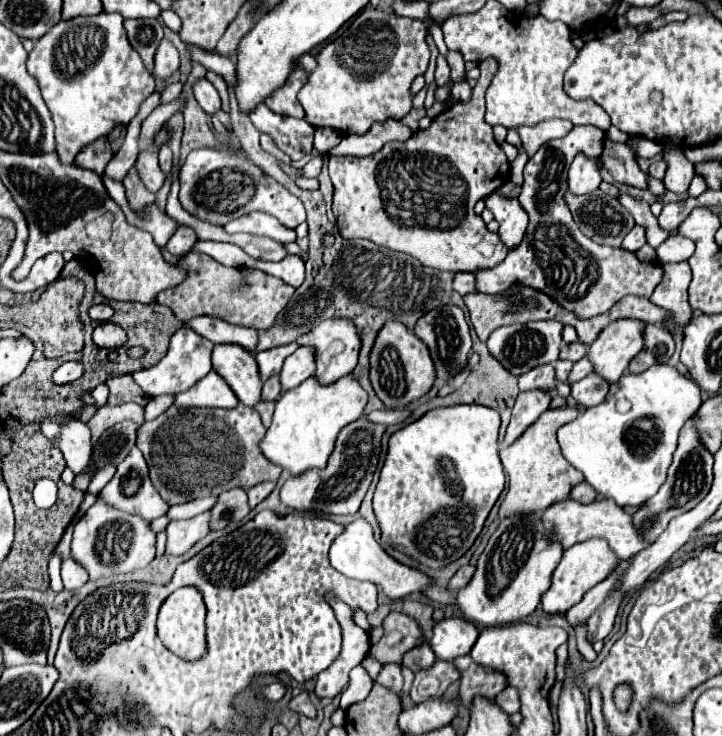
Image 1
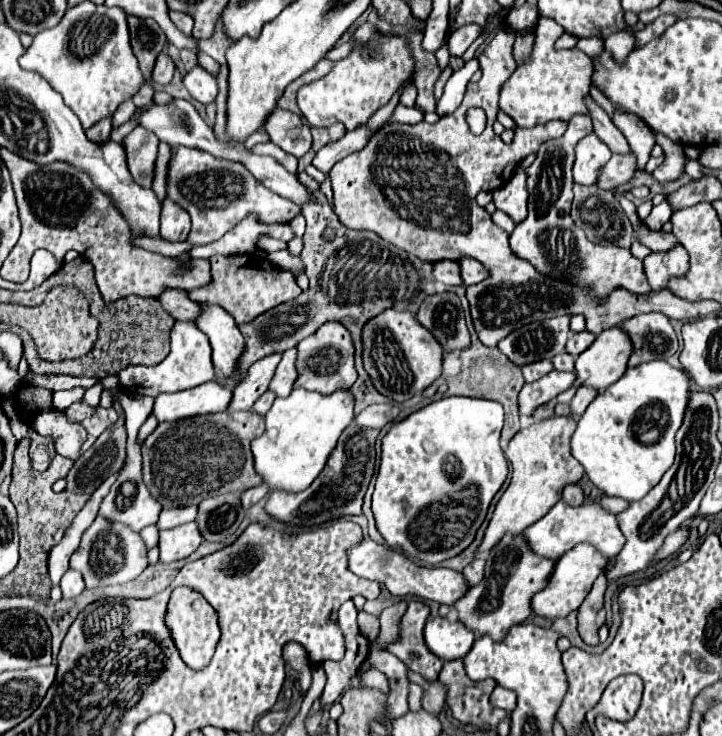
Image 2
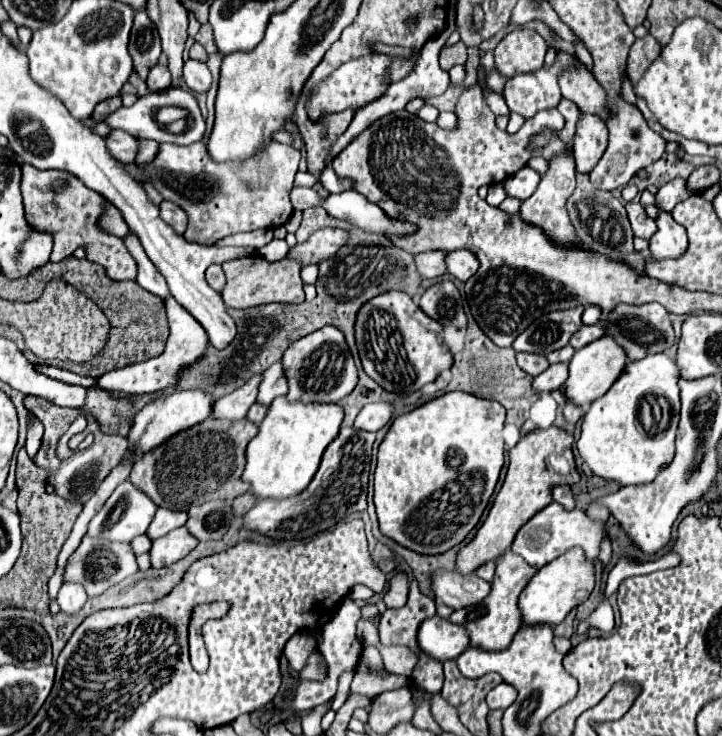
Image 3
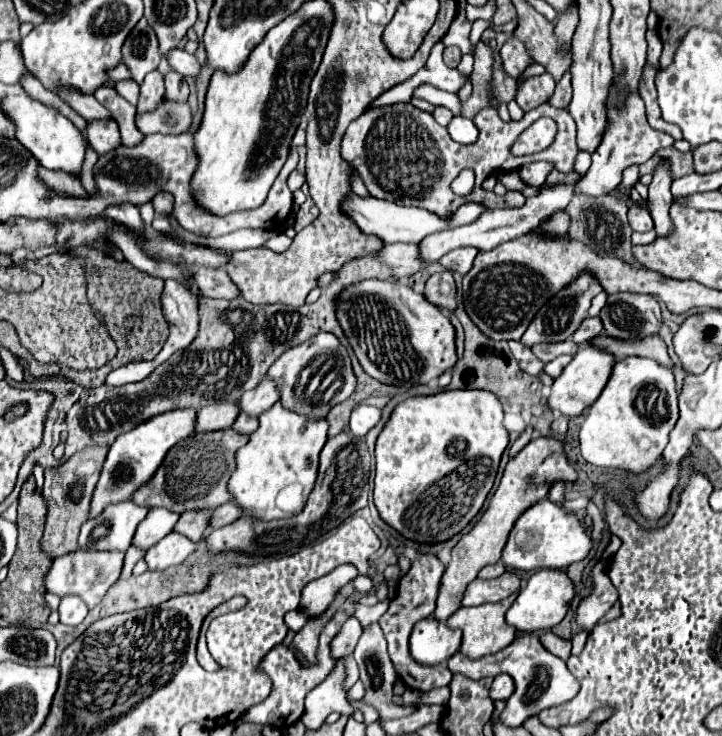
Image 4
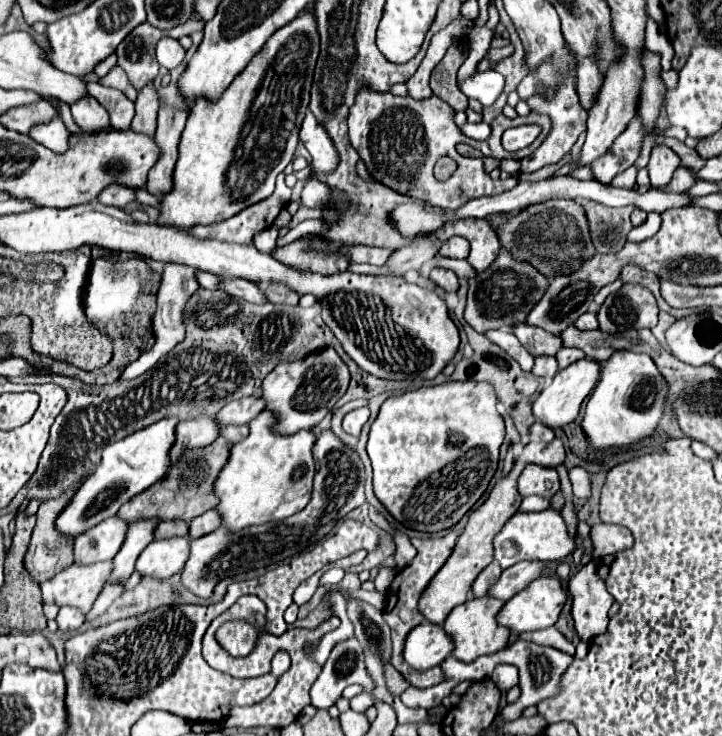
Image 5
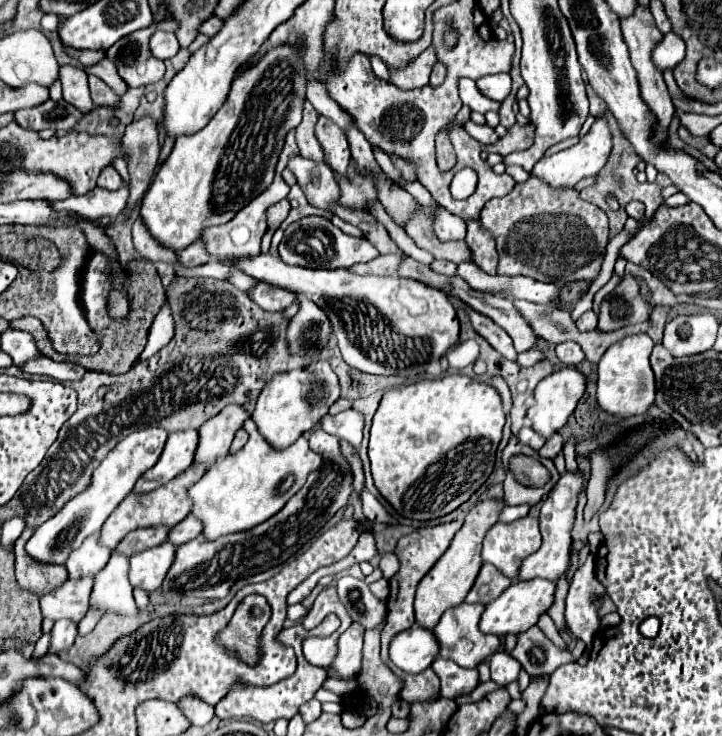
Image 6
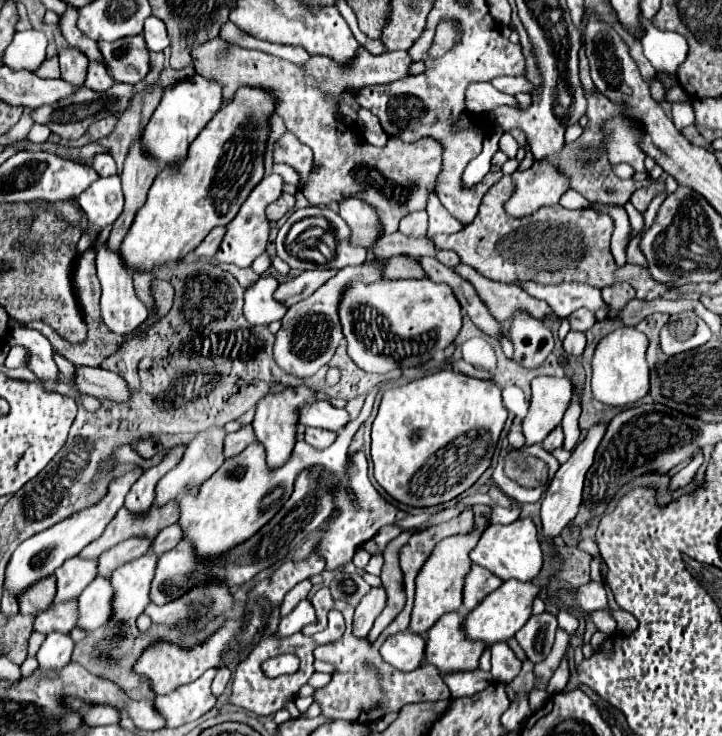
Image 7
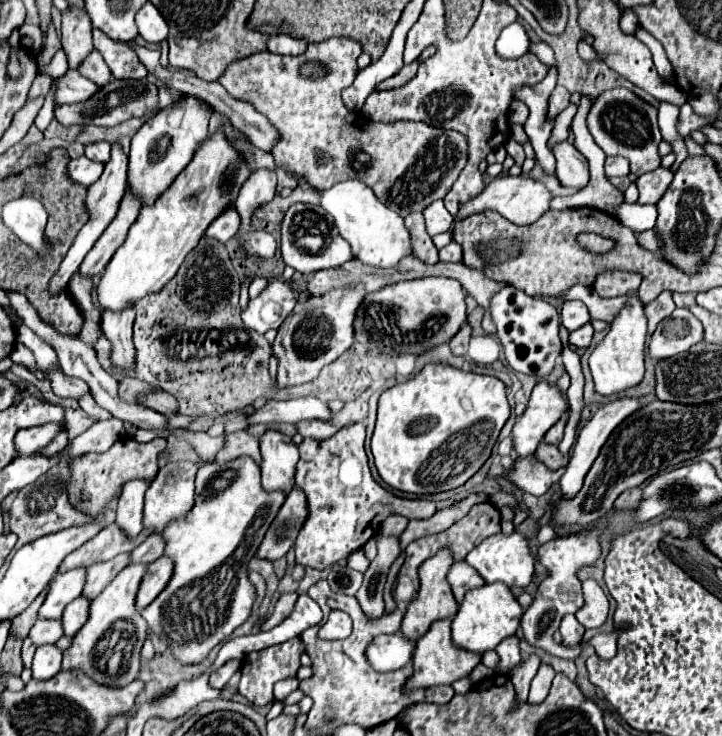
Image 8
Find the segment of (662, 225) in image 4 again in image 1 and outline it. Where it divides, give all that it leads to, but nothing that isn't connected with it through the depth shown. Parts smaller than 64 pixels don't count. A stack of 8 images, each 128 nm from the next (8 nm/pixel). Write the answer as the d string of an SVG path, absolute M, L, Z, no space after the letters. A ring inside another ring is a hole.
M688 262L662 264L664 278L660 286L650 296L650 302L668 310L670 318L664 328L674 336L682 334L686 322L692 318L692 308L688 304L688 284L692 280L692 270Z

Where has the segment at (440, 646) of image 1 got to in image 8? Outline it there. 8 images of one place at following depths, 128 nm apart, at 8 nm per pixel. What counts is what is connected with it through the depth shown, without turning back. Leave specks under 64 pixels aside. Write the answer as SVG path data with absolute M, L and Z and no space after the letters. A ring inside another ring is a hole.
M392 634L392 636L378 636L366 650L366 658L370 664L380 670L398 670L404 668L414 654L414 640L404 638L402 634Z

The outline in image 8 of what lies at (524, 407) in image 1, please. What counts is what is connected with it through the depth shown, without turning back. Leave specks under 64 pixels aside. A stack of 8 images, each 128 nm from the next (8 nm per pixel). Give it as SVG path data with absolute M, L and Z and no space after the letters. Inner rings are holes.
M586 324L584 328L578 328L576 332L570 332L568 334L568 342L574 348L588 348L590 346L590 340L592 340L592 334L594 334L592 324Z

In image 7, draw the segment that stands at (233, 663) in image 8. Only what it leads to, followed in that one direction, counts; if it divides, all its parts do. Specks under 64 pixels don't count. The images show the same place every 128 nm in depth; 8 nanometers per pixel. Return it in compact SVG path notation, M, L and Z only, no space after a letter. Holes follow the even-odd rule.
M222 667L218 669L217 674L211 685L211 690L215 697L218 698L223 694L230 678L231 672L227 667Z

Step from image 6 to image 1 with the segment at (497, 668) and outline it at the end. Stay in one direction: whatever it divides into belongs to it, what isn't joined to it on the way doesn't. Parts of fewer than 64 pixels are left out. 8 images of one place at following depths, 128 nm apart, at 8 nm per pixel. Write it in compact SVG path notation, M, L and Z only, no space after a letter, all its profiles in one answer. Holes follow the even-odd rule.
M512 686L504 688L502 694L496 696L496 702L502 706L504 712L508 714L514 714L514 712L520 712L520 698L518 698L518 690L514 690Z

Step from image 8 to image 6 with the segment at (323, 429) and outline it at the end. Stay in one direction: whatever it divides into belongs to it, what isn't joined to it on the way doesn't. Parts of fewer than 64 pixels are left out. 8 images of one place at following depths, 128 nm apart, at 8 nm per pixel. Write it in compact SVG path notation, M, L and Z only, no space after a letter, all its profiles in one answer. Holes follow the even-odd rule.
M318 428L310 436L310 448L322 456L324 464L308 476L304 488L276 516L246 532L230 534L218 540L206 540L198 536L178 546L174 566L168 570L162 584L162 592L168 600L180 596L224 598L236 580L286 562L304 544L308 544L340 508L348 504L352 494L352 470L340 452L338 438Z

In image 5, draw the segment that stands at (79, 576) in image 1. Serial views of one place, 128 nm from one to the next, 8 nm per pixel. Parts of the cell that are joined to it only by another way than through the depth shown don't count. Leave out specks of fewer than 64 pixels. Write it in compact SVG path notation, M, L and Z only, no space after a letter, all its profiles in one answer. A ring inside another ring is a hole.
M62 606L58 616L56 616L56 622L58 622L58 628L62 632L72 632L76 628L80 628L86 620L86 614L82 614L82 610L74 608L74 606Z

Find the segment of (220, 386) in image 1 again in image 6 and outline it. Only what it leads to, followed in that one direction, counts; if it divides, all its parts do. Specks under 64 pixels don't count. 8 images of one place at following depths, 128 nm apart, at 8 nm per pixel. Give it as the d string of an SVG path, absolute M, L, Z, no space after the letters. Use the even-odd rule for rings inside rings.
M146 428L122 438L100 462L100 466L94 468L90 484L80 494L76 494L70 502L66 502L60 514L54 514L34 532L34 536L26 544L26 552L40 562L64 564L68 554L74 548L78 548L90 534L102 528L102 524L112 514L112 510L132 492L138 478L158 462L162 448L166 444L166 438L168 438L168 432L162 428Z

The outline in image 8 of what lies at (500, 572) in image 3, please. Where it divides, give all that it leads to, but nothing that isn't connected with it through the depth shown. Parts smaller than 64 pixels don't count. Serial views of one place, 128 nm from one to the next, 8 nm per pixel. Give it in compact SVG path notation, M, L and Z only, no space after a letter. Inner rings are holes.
M438 620L430 626L430 630L416 640L416 650L414 650L414 674L412 678L406 682L406 690L410 690L412 686L438 686L438 684L452 684L454 680L468 676L478 664L480 664L480 654L470 654L470 650L458 650L458 646L454 646L452 638L450 638L450 622L452 620Z

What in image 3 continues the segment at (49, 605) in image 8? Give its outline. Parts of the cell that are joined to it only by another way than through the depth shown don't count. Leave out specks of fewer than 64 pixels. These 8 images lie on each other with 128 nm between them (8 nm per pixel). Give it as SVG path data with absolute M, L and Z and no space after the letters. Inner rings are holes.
M126 480L112 492L112 496L106 500L102 510L92 518L88 536L130 542L132 538L136 538L148 530L148 526L156 514L156 508L158 506L146 494L142 494L142 490L138 490L130 480ZM120 502L126 502L124 510L120 514L120 520L114 524L108 524L110 512Z

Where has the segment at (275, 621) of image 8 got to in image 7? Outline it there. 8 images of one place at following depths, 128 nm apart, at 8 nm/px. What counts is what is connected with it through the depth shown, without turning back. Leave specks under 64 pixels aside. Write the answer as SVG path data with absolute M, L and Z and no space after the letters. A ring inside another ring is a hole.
M304 580L300 584L296 584L286 596L284 596L284 602L282 602L282 608L280 608L280 614L286 616L300 600L304 600L308 596L308 592L312 590L312 582L310 580Z

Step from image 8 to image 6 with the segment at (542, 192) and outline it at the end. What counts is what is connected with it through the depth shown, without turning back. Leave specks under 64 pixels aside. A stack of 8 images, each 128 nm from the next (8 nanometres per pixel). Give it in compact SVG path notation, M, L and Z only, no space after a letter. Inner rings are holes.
M602 110L600 114L596 114L596 122L592 124L592 128L588 130L588 134L584 138L580 138L580 142L568 150L562 150L550 158L542 158L532 174L538 176L540 180L548 182L550 186L554 188L572 188L576 182L580 182L582 178L586 176L592 176L592 174L598 174L602 170L602 166L606 164L608 156L610 156L610 150L612 150L612 134L610 134L610 128L608 128L608 120L606 120L606 112L608 110Z

